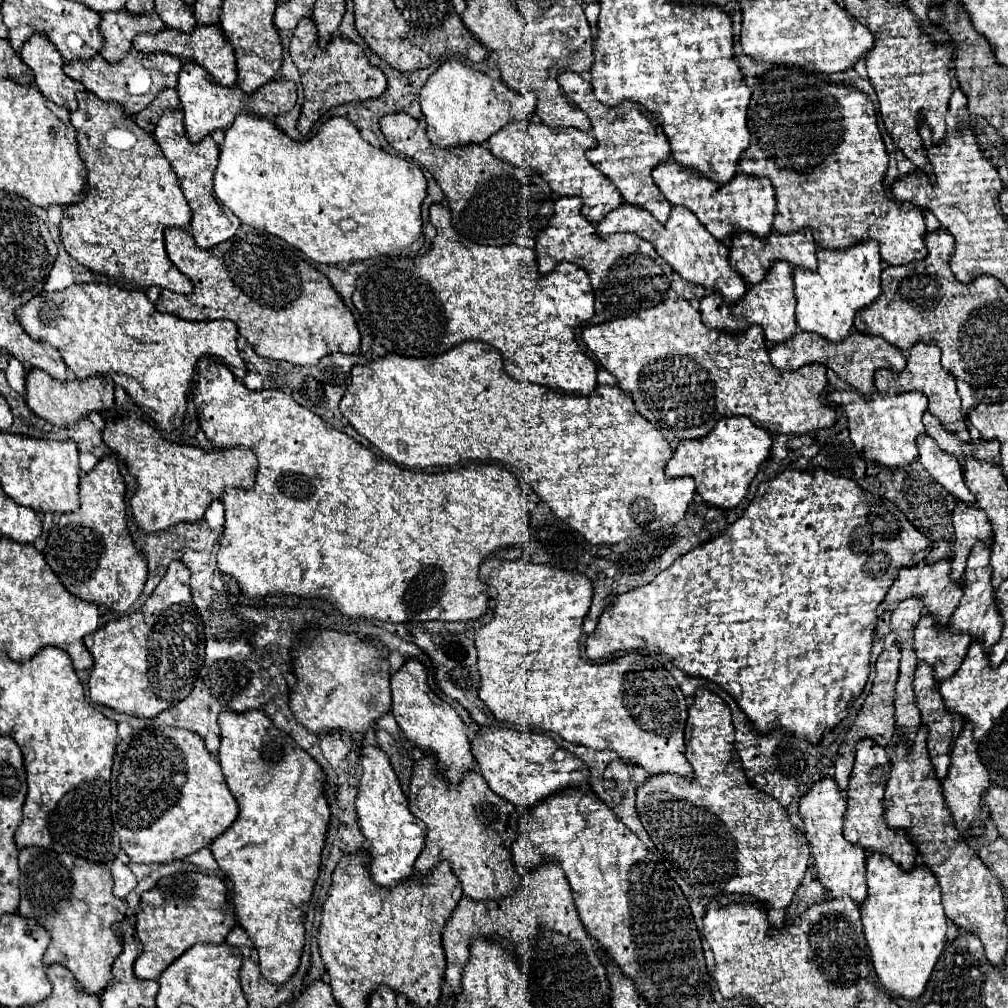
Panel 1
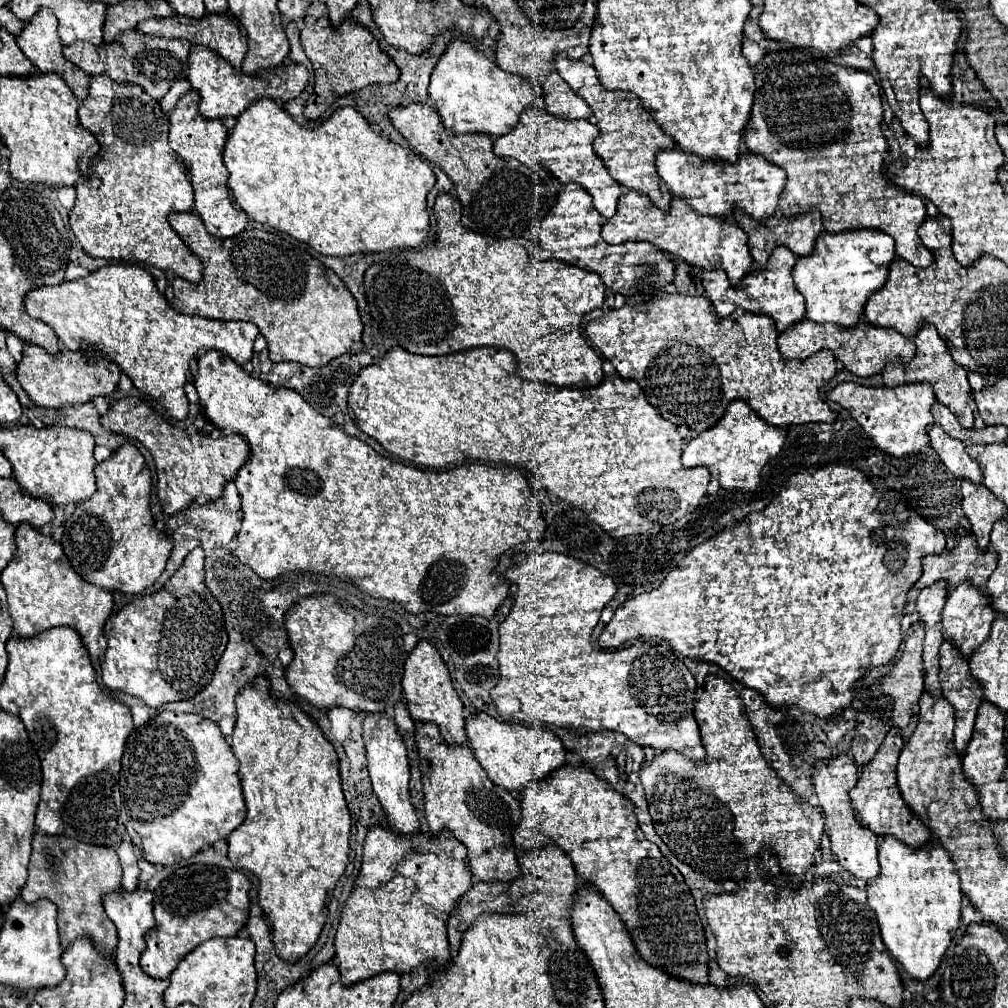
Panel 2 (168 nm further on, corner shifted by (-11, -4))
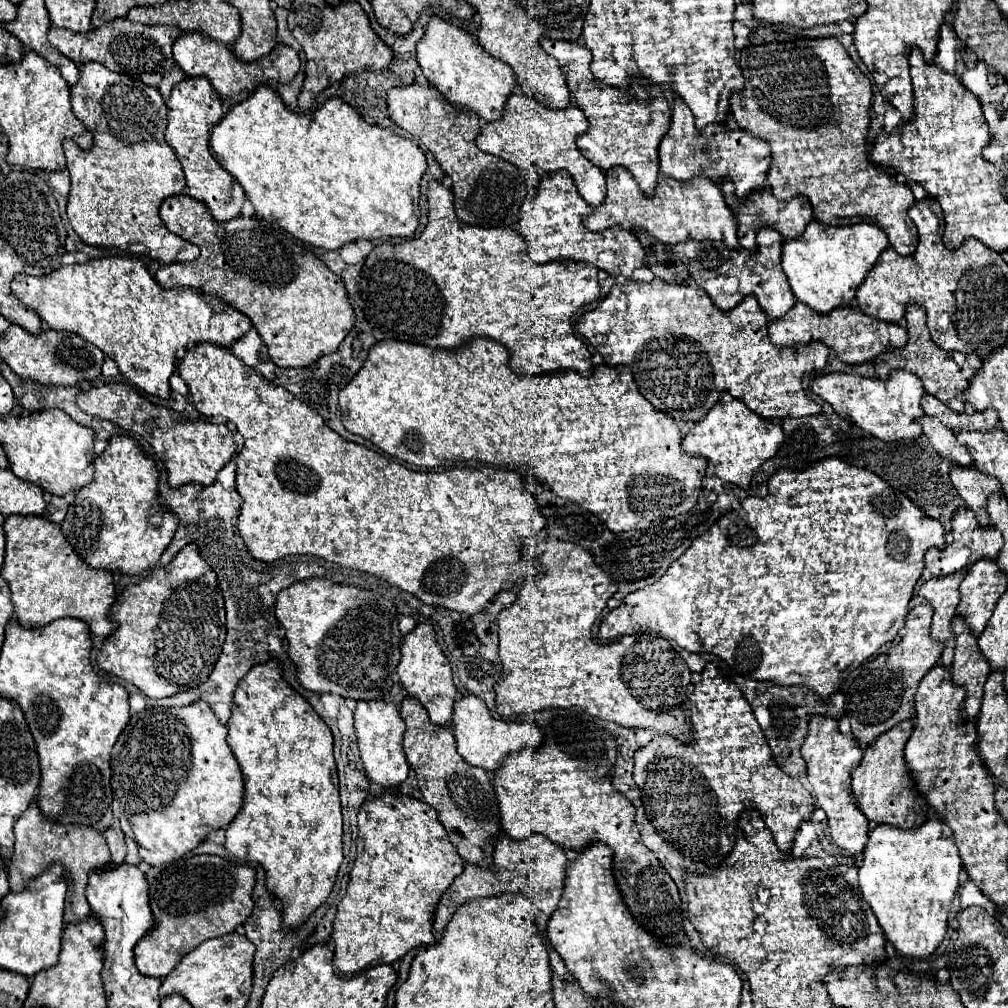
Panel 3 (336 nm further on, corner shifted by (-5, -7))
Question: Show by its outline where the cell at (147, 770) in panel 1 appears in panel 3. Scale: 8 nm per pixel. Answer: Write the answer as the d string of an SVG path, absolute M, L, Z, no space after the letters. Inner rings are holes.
M193 703L193 705L187 705L187 707L169 707L169 709L163 709L163 707L147 707L141 713L131 715L131 721L123 729L123 733L119 735L119 739L117 739L115 747L113 747L113 757L111 757L111 769L113 769L113 777L111 777L113 815L121 821L121 827L123 827L123 823L125 823L125 827L131 827L131 831L133 831L131 837L137 841L137 845L139 845L139 857L145 863L149 863L153 867L161 867L165 863L171 863L171 861L177 861L177 859L185 857L201 841L205 841L211 831L227 829L227 825L239 813L241 801L243 801L243 775L241 775L239 763L237 763L235 755L231 753L225 737L227 737L227 727L219 723L219 719L213 715L213 711L211 711L211 707L207 703Z

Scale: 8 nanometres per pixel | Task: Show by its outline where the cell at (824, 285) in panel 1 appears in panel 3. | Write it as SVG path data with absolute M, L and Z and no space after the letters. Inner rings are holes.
M813 219L801 237L783 243L783 271L793 295L813 311L825 315L853 303L857 287L873 269L885 247L889 247L887 235L877 225L857 223L833 227Z

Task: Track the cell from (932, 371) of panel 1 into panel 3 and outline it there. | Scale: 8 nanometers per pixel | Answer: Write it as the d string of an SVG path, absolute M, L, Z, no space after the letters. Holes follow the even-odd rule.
M909 307L909 311L905 313L905 319L907 319L907 333L909 333L909 341L903 349L897 349L897 351L885 351L881 355L877 355L877 359L873 361L875 363L875 377L885 381L889 379L889 375L897 369L903 369L903 371L909 371L909 373L915 373L923 385L925 385L925 391L935 395L939 401L943 401L949 409L957 411L957 413L963 413L965 409L965 401L963 401L963 391L969 387L969 381L965 381L959 373L959 367L957 363L951 359L949 353L941 351L933 341L931 341L931 335L929 335L929 329L925 325L925 309L923 307Z

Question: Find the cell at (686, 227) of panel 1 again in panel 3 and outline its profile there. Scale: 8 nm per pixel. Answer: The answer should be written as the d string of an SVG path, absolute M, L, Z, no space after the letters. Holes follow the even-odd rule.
M623 167L607 171L605 175L607 175L607 197L605 197L605 203L601 207L593 209L593 215L589 219L585 219L585 225L589 227L589 231L603 233L605 229L619 225L623 229L643 229L663 245L677 245L679 241L695 239L695 241L721 241L731 251L739 249L735 217L729 211L729 207L725 205L721 189L715 183L709 183L709 179L693 179L693 183L677 183L675 179L661 179L661 183L655 189L653 199L649 199L649 197L641 195L637 183Z

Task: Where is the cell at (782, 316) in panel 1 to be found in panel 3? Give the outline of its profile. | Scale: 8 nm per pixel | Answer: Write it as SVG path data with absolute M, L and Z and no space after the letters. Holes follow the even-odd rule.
M761 231L761 235L757 235L757 255L749 255L747 251L729 251L723 243L679 243L673 247L675 257L687 265L695 285L707 291L717 309L729 311L747 295L755 295L771 321L783 317L797 303L789 291L785 273L781 271L781 249L783 239L777 231Z

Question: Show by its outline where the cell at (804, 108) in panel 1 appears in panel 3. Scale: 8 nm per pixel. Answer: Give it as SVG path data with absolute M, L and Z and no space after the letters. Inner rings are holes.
M759 27L757 31L751 33L747 47L739 53L739 67L743 71L745 77L745 91L741 93L741 97L733 97L731 99L731 113L739 125L741 131L745 133L753 133L755 137L761 137L769 143L771 147L771 159L773 159L773 167L769 169L769 187L773 197L777 197L777 201L789 201L793 197L807 197L811 207L813 207L813 215L817 221L825 223L825 225L855 225L855 223L873 223L877 227L881 227L885 231L885 235L889 237L891 247L901 253L901 255L913 255L917 249L917 233L913 227L913 221L909 219L907 211L915 205L915 197L911 193L911 189L897 181L893 175L889 175L883 167L877 167L877 163L873 163L871 155L869 155L869 143L867 143L867 131L869 131L869 111L871 111L871 97L873 97L873 87L867 75L861 73L861 69L853 63L853 59L847 55L847 51L843 49L843 45L835 39L805 39L801 35L791 35L787 33L787 29L777 29L777 27Z

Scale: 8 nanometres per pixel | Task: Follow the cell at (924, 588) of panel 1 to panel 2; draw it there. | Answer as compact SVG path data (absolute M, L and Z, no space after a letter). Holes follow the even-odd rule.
M967 534L953 550L943 550L941 554L929 554L923 558L923 576L913 586L917 590L945 580L949 588L971 580L975 586L983 586L991 572L995 570L995 552L979 552L975 548L975 536Z

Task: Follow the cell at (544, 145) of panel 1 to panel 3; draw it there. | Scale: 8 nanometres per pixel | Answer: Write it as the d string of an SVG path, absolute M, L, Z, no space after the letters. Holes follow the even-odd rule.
M511 95L505 103L505 115L497 123L485 123L479 137L477 147L485 153L493 153L521 170L537 169L541 173L567 171L579 195L591 205L599 207L605 201L605 175L599 167L595 167L583 153L577 149L577 139L585 135L587 117L577 105L569 105L567 109L549 109L537 103L529 95Z

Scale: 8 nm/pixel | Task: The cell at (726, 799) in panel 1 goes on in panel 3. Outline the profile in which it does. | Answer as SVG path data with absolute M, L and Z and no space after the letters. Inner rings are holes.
M713 663L705 665L701 679L695 683L695 691L691 693L689 699L691 699L691 721L695 727L691 745L685 747L681 743L675 743L673 739L657 737L647 747L641 747L635 753L633 779L641 791L641 801L651 825L685 859L689 859L691 863L701 863L711 869L721 865L733 851L737 841L739 815L743 811L755 809L761 813L765 827L773 833L779 851L789 855L803 819L813 815L815 809L813 797L797 779L789 777L773 763L769 745L743 693L737 689L735 683L725 681Z

